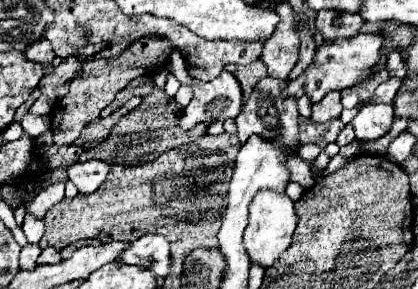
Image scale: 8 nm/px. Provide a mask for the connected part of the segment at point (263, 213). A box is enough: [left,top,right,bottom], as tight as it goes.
[244,191,298,267]

